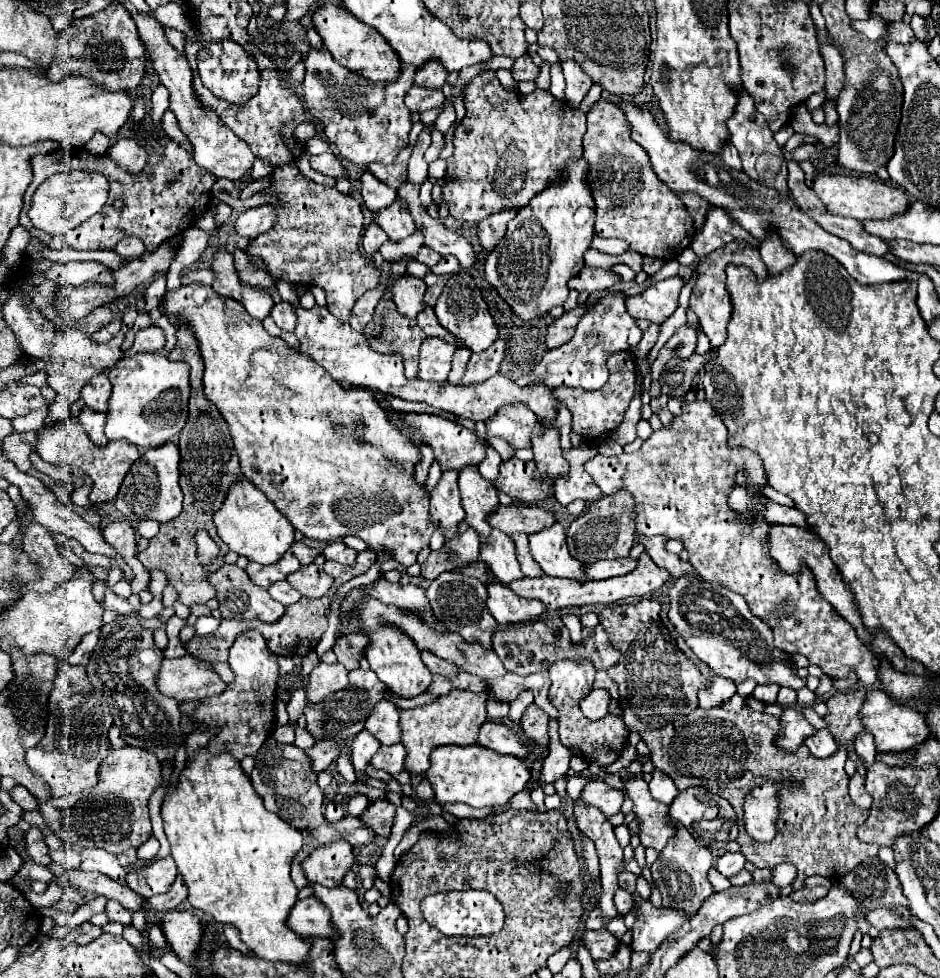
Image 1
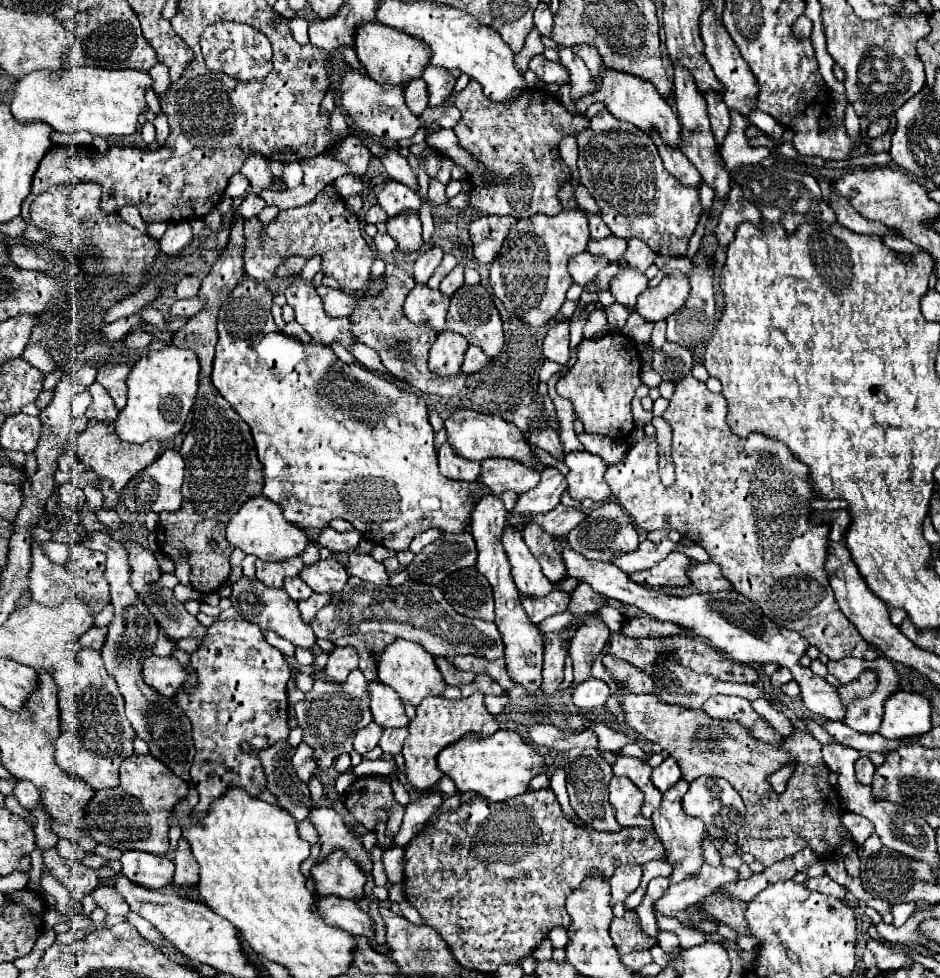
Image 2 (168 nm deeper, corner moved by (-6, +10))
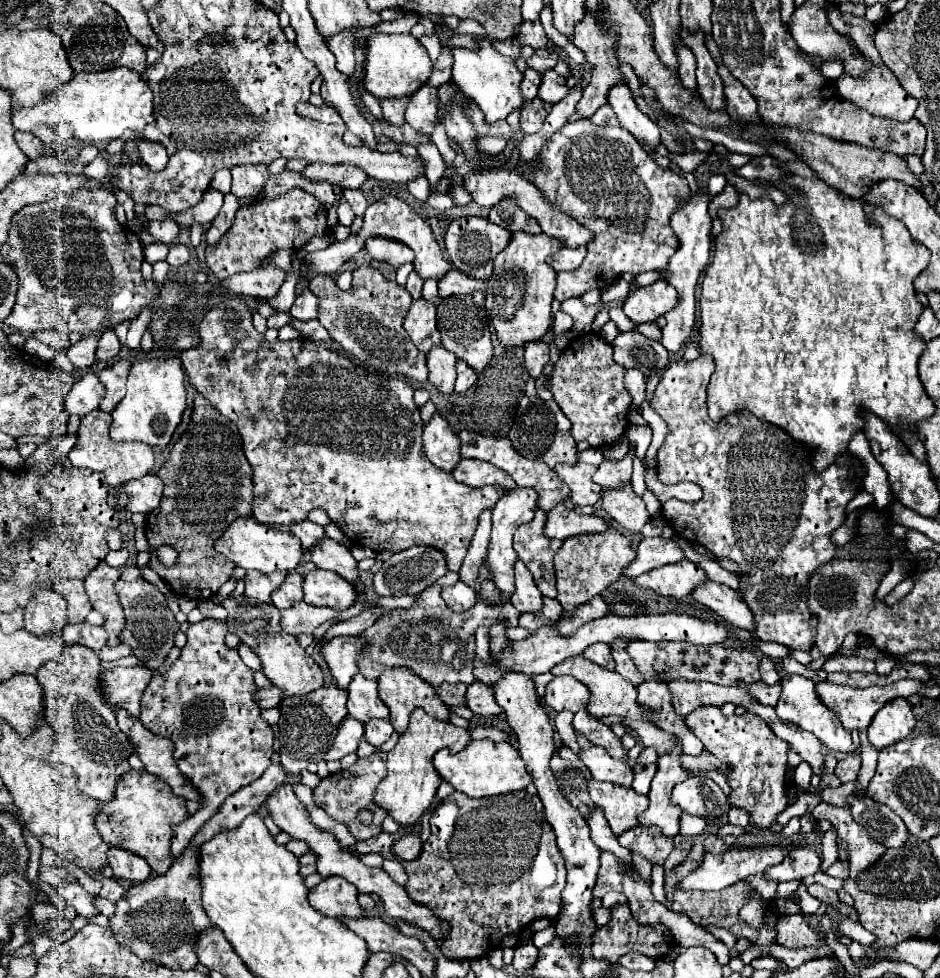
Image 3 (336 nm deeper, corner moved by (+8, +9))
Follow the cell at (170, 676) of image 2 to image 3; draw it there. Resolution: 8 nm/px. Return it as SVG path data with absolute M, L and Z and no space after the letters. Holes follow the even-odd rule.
M114 667L102 671L104 697L112 705L124 707L130 715L140 715L142 693L146 691L154 671L148 667Z

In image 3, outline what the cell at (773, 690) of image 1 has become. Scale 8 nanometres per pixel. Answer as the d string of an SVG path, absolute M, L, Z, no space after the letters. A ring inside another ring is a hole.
M762 657L762 661L760 661L760 677L768 685L776 685L780 681L780 671L776 669L776 665L774 665L772 659Z

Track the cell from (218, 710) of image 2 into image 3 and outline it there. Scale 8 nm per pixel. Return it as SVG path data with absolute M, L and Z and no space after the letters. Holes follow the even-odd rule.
M220 619L192 623L186 631L188 643L180 651L180 657L166 675L154 675L142 699L140 721L148 729L150 725L156 725L154 731L158 735L176 743L176 765L200 793L200 809L194 815L188 815L186 821L172 825L170 849L174 861L188 847L192 835L218 813L230 795L262 777L274 751L272 727L262 719L262 709L254 701L258 691L252 677L254 673L242 663L238 651L224 645L226 633L228 625Z

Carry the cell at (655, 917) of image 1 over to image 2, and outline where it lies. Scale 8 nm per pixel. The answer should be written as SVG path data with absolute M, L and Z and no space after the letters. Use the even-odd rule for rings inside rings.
M704 864L702 870L698 870L698 878L686 878L686 882L672 884L666 894L654 902L654 910L666 916L674 916L676 912L686 910L686 906L698 904L702 898L710 896L720 886L736 880L738 870L728 866Z

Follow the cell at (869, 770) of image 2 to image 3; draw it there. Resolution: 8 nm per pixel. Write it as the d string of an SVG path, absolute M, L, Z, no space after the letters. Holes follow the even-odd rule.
M846 755L838 761L836 765L836 777L842 781L842 783L848 783L848 781L856 781L860 773L860 755Z

